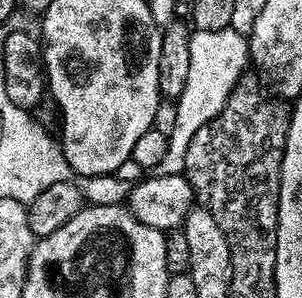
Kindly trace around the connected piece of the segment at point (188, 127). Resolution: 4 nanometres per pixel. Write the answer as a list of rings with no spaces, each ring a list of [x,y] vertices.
[[[227,27],[217,31],[197,31],[190,34],[190,74],[186,76],[186,89],[182,89],[180,98],[175,100],[177,120],[174,129],[167,136],[166,155],[155,168],[155,174],[178,174],[183,172],[186,149],[190,149],[190,141],[194,141],[194,133],[202,129],[228,103],[228,98],[237,83],[245,78],[250,67],[248,40],[239,35],[235,29]]]

